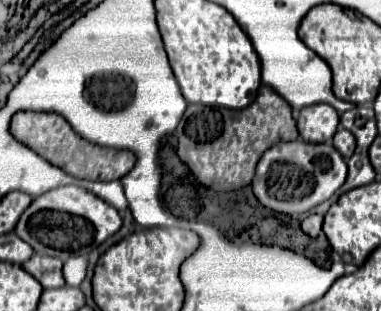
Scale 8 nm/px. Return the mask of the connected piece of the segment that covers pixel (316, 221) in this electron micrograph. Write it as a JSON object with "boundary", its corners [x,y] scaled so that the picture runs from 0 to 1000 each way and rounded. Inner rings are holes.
{"boundary":[[[808,691],[793,711],[793,743],[808,749],[814,762],[835,762],[835,749],[845,743],[845,717],[850,717],[850,698],[845,691]]]}

